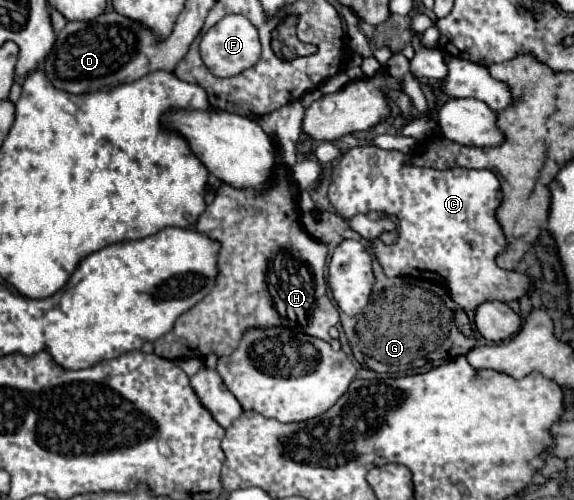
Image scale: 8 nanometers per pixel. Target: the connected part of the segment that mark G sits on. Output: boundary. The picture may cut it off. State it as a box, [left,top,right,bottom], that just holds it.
[341,263,477,373]

